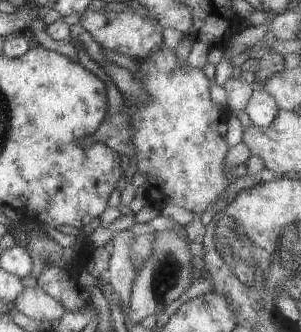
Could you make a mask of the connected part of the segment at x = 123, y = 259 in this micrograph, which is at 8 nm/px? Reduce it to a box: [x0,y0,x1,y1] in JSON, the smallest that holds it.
[105,229,134,304]

